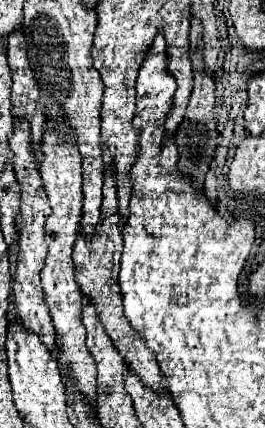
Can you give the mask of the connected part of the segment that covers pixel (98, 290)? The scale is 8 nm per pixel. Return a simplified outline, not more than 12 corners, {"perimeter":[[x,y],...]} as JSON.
{"perimeter":[[106,171],[102,217],[72,261],[82,295],[128,369],[166,393],[156,355],[122,313],[116,179]]}

